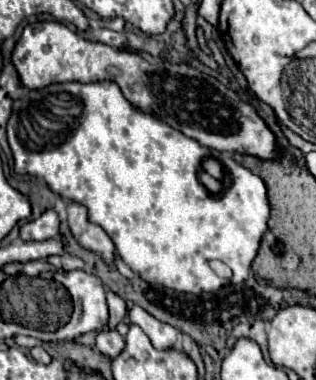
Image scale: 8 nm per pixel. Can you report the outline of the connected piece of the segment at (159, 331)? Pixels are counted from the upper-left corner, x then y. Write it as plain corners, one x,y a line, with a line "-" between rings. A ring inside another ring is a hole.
134,305
128,313
130,317
130,323
138,325
152,341
152,345
160,351
164,349
172,349
172,347
178,347
178,329
174,329
172,325
166,325
162,321
158,321
156,317
152,317
150,313
146,313
142,307

